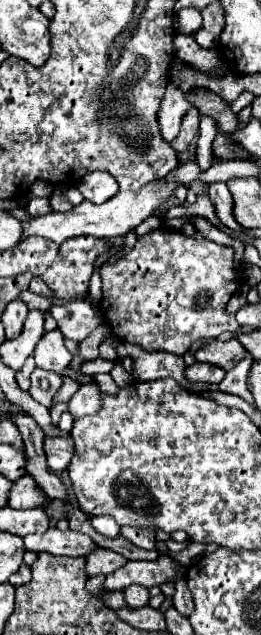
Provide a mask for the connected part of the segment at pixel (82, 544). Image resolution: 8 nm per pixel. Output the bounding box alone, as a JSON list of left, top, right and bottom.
[24,528,100,558]

